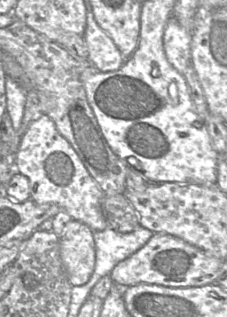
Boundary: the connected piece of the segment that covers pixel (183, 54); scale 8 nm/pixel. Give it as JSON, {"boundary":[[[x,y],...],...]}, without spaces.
{"boundary":[[[171,16],[163,35],[164,51],[168,62],[182,75],[191,53],[191,40],[192,32]]]}

